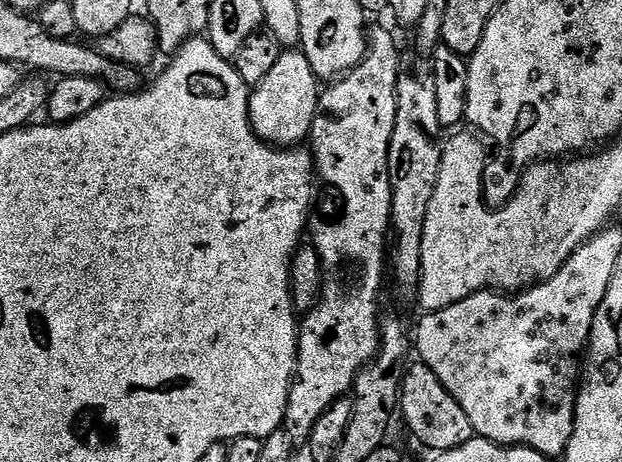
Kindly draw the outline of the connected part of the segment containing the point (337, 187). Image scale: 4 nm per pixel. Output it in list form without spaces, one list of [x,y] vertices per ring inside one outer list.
[[[371,28],[366,42],[366,54],[362,62],[354,69],[351,69],[349,73],[339,77],[329,87],[323,88],[318,99],[318,110],[316,111],[316,119],[312,123],[308,145],[314,155],[317,180],[320,182],[321,188],[322,185],[326,188],[326,194],[323,197],[321,194],[320,200],[313,210],[308,222],[308,233],[309,236],[314,236],[312,238],[312,244],[318,253],[318,258],[322,261],[322,296],[318,298],[314,308],[301,318],[300,328],[298,330],[298,365],[294,368],[294,383],[290,386],[290,398],[288,399],[286,419],[284,422],[285,429],[289,431],[290,437],[295,443],[309,442],[312,427],[316,427],[316,419],[320,419],[320,415],[324,415],[324,411],[328,411],[328,407],[332,407],[332,403],[336,403],[340,398],[347,396],[353,390],[354,381],[357,379],[358,374],[378,354],[378,342],[380,340],[378,300],[382,297],[382,280],[388,277],[388,234],[391,232],[392,183],[390,182],[388,155],[390,154],[392,131],[396,123],[396,79],[403,68],[404,62],[402,62],[401,55],[398,54],[397,39],[386,29]]]

